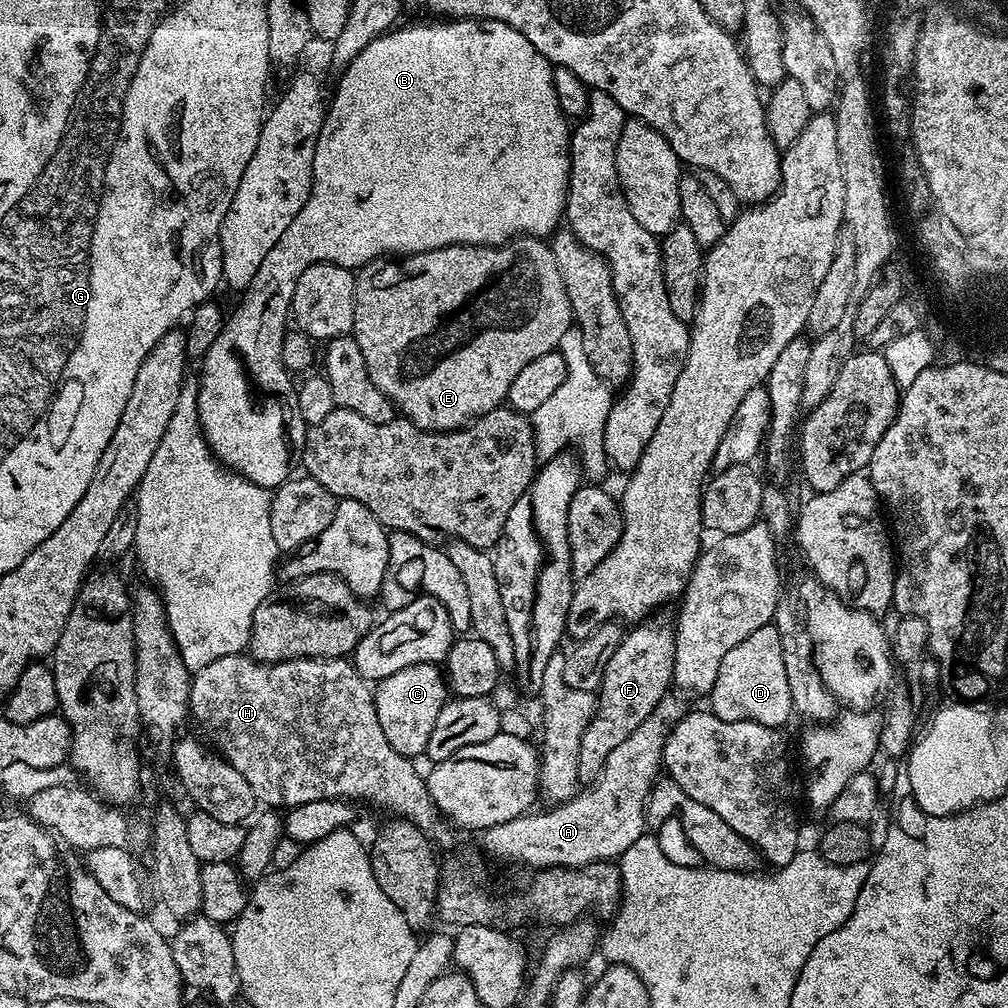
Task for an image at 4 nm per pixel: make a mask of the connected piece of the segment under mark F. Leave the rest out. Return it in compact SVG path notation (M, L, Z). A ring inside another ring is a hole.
M640 622L635 625L633 632L629 631L624 639L620 641L619 646L614 650L614 654L608 659L606 670L602 673L604 685L598 689L598 699L596 702L596 711L593 714L592 721L582 736L582 742L579 746L579 764L577 781L584 786L595 784L598 777L601 776L602 766L614 750L614 746L619 746L642 726L649 714L660 704L662 697L669 695L672 684L672 676L676 672L676 633L673 625L668 624L648 624L652 622Z

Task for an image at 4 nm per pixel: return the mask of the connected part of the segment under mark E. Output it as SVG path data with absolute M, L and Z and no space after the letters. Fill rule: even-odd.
M521 234L497 244L448 244L444 248L427 248L425 252L413 252L403 258L384 258L379 262L369 262L363 265L361 272L364 273L359 273L354 297L356 324L360 327L359 335L374 361L374 372L378 377L379 387L387 395L389 392L417 424L431 426L437 430L459 428L476 417L485 416L490 410L501 407L507 401L510 386L514 378L518 378L522 366L534 362L534 358L542 354L555 351L559 345L556 343L567 334L568 327L572 324L574 305L566 288L562 270L554 258L551 247L543 239L532 234Z

